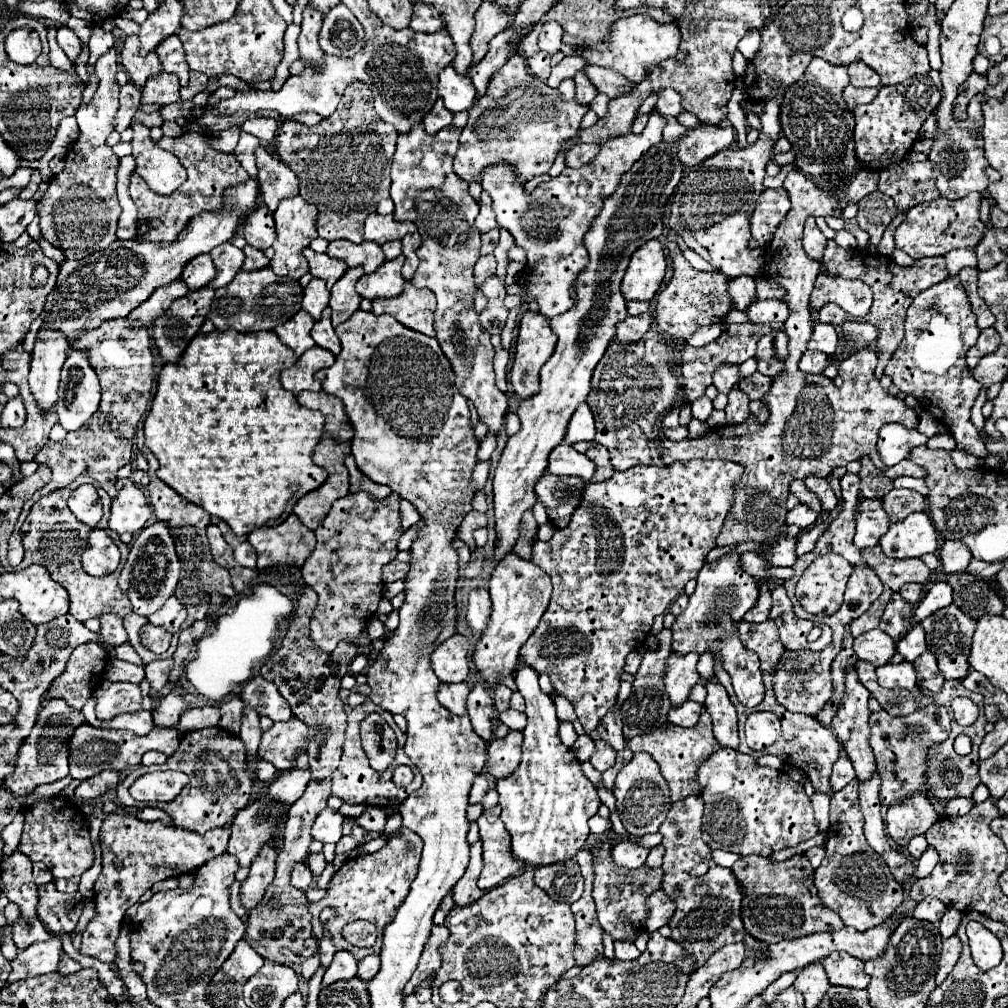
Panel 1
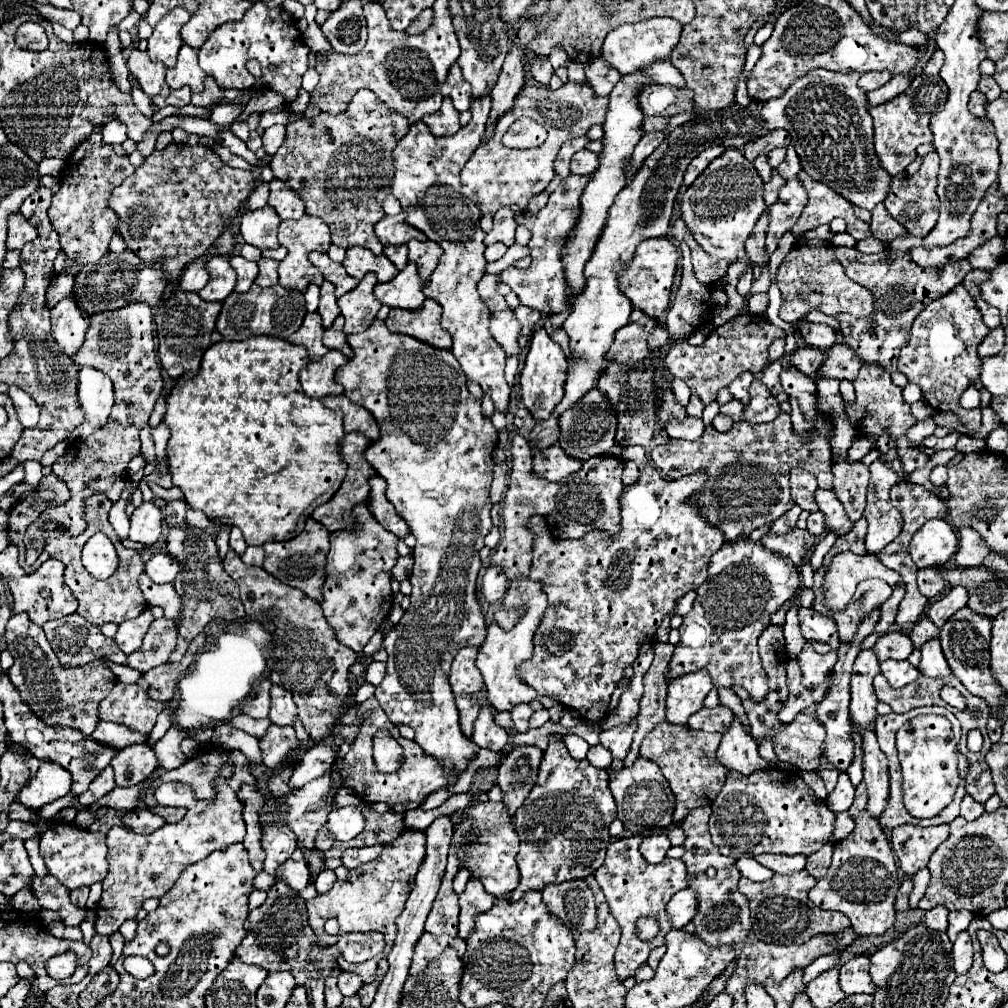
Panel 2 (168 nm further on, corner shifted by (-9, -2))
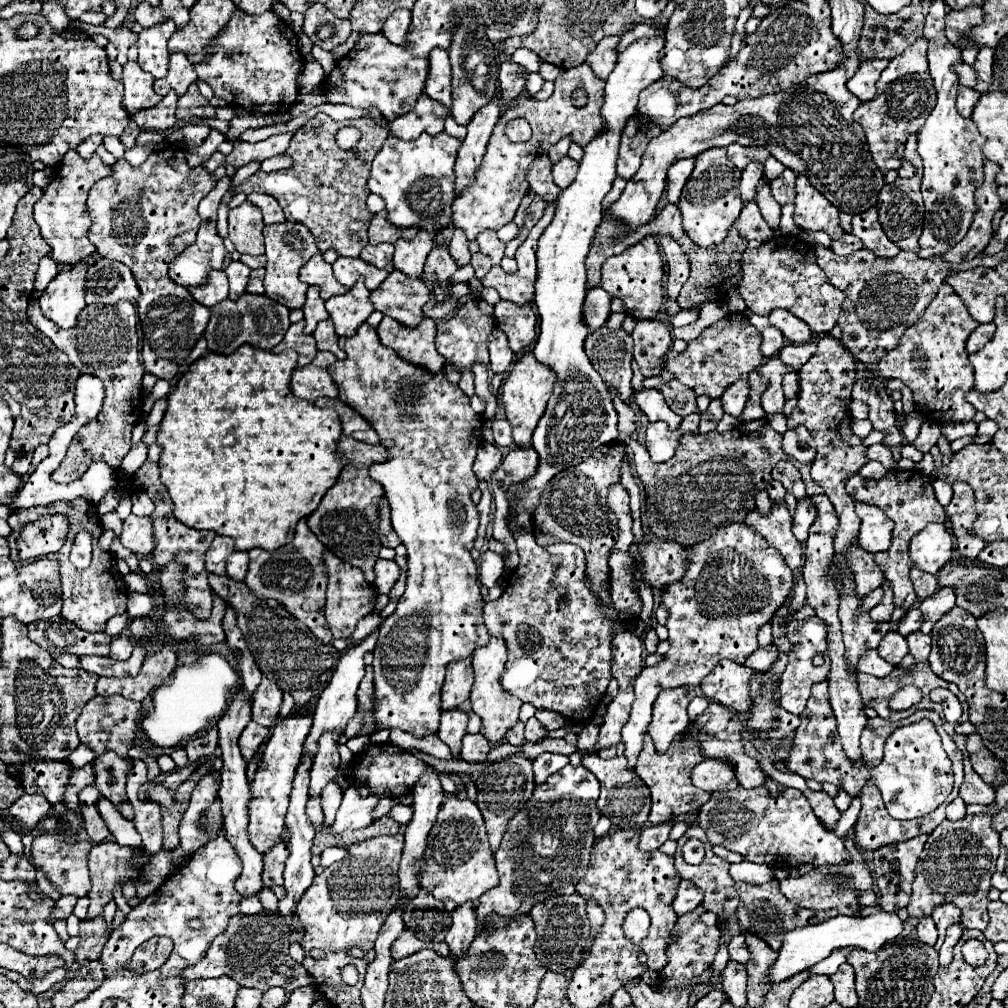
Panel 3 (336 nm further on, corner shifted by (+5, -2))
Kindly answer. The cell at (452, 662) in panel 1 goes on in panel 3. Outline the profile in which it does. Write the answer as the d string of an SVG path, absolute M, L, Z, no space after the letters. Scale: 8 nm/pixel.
M458 660L448 664L446 668L446 680L442 686L442 710L458 708L462 702L470 698L474 676L472 676L472 664L470 660Z

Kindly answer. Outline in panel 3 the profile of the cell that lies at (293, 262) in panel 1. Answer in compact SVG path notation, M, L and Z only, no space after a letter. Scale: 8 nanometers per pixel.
M282 222L282 224L272 224L264 226L264 240L266 240L266 274L264 277L265 295L278 304L284 304L286 308L302 308L306 300L306 290L308 284L298 280L300 268L318 252L314 244L314 236L310 230L302 224L292 224L292 222Z

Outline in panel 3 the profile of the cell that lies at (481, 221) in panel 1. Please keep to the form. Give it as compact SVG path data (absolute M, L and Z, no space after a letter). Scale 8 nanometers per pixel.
M484 230L484 232L476 238L476 242L480 244L480 252L486 254L486 256L490 256L492 264L498 266L500 260L504 258L504 248L506 248L506 244L498 240L496 232L494 232L494 230Z

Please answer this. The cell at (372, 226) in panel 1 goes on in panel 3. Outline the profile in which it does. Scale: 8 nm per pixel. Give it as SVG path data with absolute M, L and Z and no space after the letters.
M382 210L378 212L368 228L368 236L370 236L370 244L380 244L380 242L390 242L394 244L398 238L414 238L418 232L418 228L396 228L392 222L388 222L388 212Z

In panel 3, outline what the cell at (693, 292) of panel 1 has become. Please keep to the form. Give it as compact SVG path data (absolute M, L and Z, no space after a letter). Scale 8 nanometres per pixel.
M660 236L658 242L660 242L662 252L666 256L666 262L668 262L668 286L666 286L668 296L678 298L678 292L680 292L680 288L686 282L688 272L690 272L688 256L680 250L678 242L672 236Z

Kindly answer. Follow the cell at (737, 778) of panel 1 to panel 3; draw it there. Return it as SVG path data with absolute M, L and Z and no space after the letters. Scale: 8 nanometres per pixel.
M736 788L732 792L714 792L712 798L700 808L698 824L706 830L712 844L722 844L746 860L766 864L770 868L848 862L844 840L820 824L806 796L794 788L788 788L778 798L772 798L766 788Z

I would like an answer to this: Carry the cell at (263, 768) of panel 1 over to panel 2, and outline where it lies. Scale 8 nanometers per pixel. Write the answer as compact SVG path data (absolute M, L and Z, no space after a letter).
M220 724L214 728L214 742L222 744L222 748L230 750L240 750L246 754L250 764L254 766L264 766L262 764L262 750L260 750L260 740L234 728L232 724Z

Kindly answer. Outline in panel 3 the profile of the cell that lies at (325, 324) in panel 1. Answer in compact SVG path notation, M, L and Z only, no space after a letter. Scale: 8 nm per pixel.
M324 320L318 324L318 328L312 334L316 338L316 346L318 350L328 350L334 356L338 356L338 360L344 360L344 350L338 346L338 334L334 332L334 324L330 320Z

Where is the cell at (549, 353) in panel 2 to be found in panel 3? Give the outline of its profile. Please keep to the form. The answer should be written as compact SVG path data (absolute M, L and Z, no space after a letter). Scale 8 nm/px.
M526 352L520 356L520 360L512 366L508 378L502 384L502 402L506 406L506 420L512 426L514 444L518 448L530 448L532 446L532 432L544 414L548 396L552 394L556 374L550 372L544 364L538 364L538 360L532 356L532 352Z

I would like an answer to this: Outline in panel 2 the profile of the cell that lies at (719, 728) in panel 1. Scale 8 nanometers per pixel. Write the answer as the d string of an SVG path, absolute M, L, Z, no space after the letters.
M734 716L734 724L730 724L730 728L722 734L722 742L718 746L718 760L728 768L728 770L736 770L740 774L750 774L758 768L778 768L779 770L788 770L788 772L798 772L798 770L791 764L778 761L776 764L772 762L764 762L760 756L758 756L758 744L752 740L752 736L744 730L742 722Z

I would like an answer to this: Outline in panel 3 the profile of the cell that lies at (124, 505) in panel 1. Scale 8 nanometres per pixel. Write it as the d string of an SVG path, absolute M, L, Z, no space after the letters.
M130 514L124 520L124 530L122 530L120 540L134 554L150 556L154 552L154 548L156 548L152 518L150 516L134 516L134 514Z

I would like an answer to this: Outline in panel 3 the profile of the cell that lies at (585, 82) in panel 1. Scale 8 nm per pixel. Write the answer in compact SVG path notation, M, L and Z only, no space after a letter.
M606 36L604 40L600 40L596 50L586 60L586 64L590 64L594 74L600 76L602 80L608 78L608 74L612 72L616 64L616 44L618 42L620 42L620 36Z

